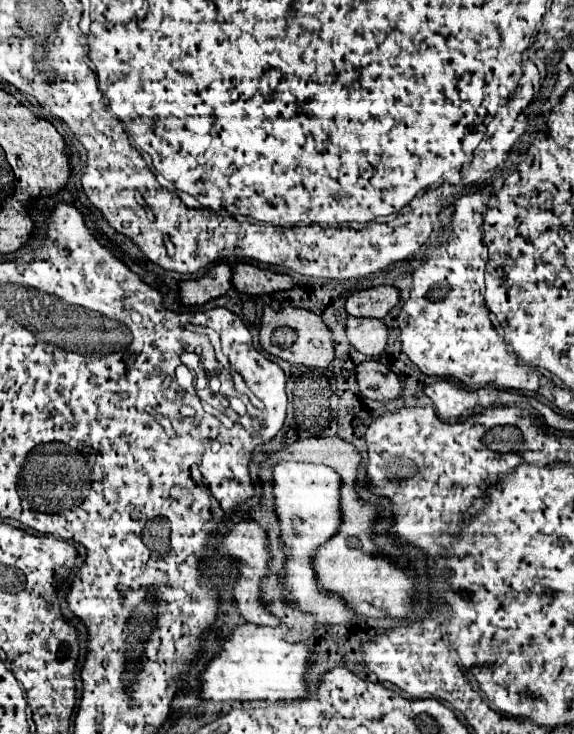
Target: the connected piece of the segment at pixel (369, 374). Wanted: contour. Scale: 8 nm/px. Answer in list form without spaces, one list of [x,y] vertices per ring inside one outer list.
[[[366,361],[356,367],[358,385],[364,397],[374,401],[394,401],[402,397],[404,383],[400,375],[378,361]]]

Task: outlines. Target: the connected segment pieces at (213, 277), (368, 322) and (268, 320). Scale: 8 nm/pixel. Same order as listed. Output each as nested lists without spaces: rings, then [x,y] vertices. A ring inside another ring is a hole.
[[[218,263],[204,277],[180,283],[184,305],[204,305],[210,299],[226,295],[232,289],[232,265]]]
[[[348,317],[346,319],[348,341],[360,353],[378,357],[388,343],[388,325],[374,317]]]
[[[266,307],[262,315],[262,327],[260,327],[260,345],[272,353],[274,357],[286,359],[292,365],[306,365],[306,367],[330,367],[334,361],[334,339],[328,325],[324,325],[322,317],[308,309],[298,307],[282,307],[272,309]],[[282,333],[282,343],[274,341],[274,335]]]

